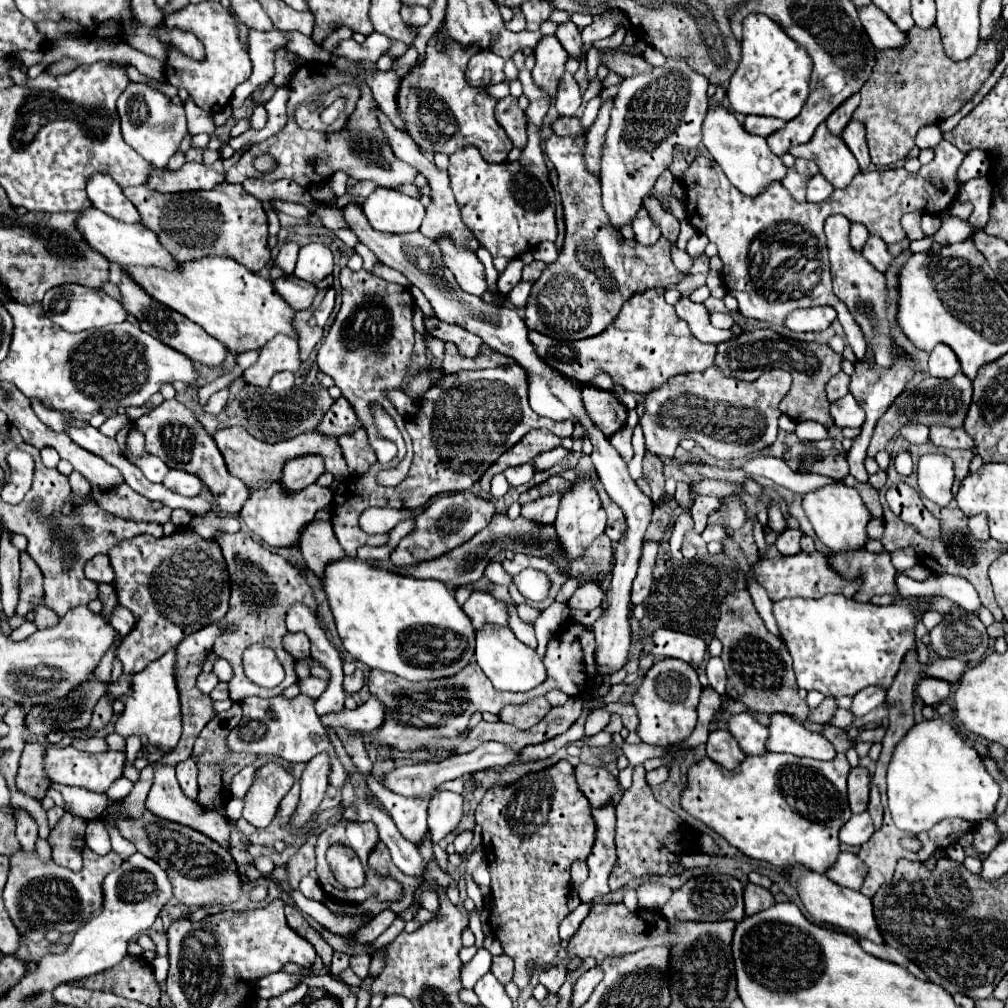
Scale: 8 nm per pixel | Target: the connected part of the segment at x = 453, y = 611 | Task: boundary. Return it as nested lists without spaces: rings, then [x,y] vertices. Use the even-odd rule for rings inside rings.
[[[344,557],[340,561],[328,563],[320,583],[334,615],[342,647],[358,665],[388,671],[408,681],[426,681],[456,675],[474,661],[474,627],[444,583],[436,579],[412,579],[396,571],[380,569],[374,563],[362,561],[358,557]]]

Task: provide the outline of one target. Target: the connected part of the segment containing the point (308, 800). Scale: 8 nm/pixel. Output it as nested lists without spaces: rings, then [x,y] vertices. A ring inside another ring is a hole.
[[[328,753],[316,755],[306,763],[306,769],[302,773],[302,793],[296,807],[296,815],[292,819],[292,825],[296,829],[302,827],[322,803],[326,787],[328,787],[328,771],[330,771]]]

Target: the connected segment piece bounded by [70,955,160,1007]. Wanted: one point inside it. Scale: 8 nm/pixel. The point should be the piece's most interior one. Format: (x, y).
(133, 978)

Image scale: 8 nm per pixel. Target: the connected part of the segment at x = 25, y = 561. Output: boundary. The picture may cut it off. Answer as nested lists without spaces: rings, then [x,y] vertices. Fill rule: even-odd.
[[[26,551],[20,553],[20,567],[22,567],[22,577],[20,577],[20,599],[18,599],[18,607],[16,607],[16,613],[18,615],[26,615],[28,611],[32,611],[44,591],[42,591],[42,571],[40,567],[36,567],[36,563],[26,555]]]

